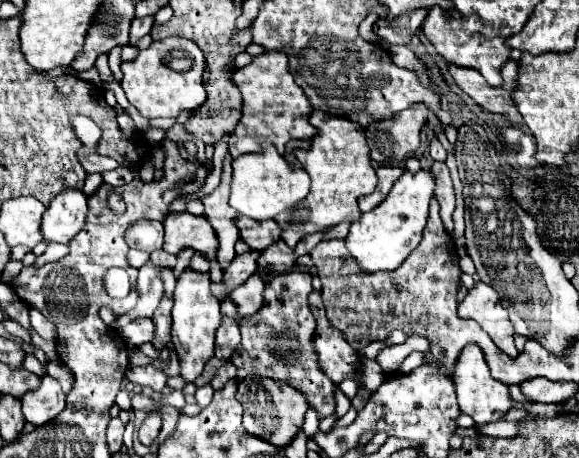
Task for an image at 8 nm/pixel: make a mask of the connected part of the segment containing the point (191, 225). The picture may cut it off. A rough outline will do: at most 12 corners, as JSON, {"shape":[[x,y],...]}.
{"shape":[[173,213],[163,221],[163,249],[179,255],[193,249],[221,281],[217,235],[203,217]]}

